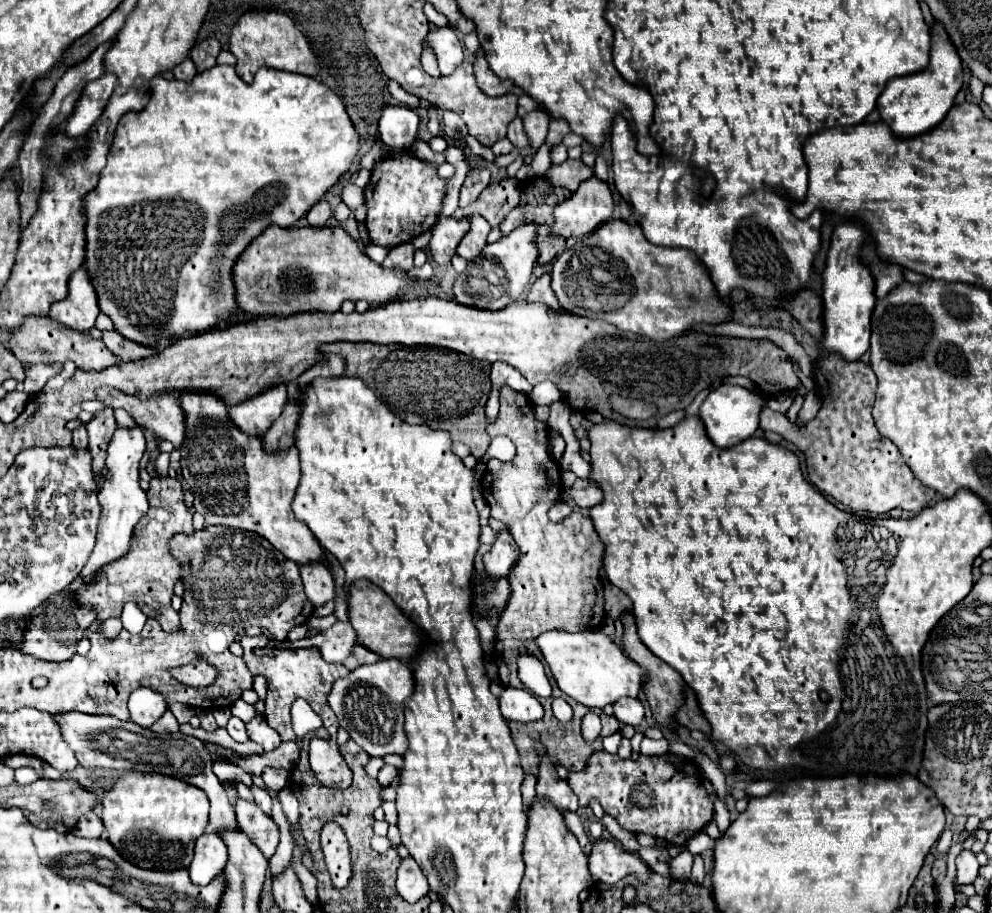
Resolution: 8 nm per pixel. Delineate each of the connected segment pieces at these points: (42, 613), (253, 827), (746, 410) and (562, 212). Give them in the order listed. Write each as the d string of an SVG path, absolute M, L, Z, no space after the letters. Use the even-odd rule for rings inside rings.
M65 590L63 594L51 596L43 606L33 610L33 616L23 632L23 642L19 650L39 660L49 660L49 662L67 660L75 654L75 644L83 638L83 632L87 626L89 626L89 618L85 614L75 616L75 600L67 596L67 590Z
M241 798L235 804L235 814L237 814L239 828L245 834L249 834L251 842L263 852L265 858L271 858L279 844L279 830L275 826L273 818L263 814L257 804L245 802Z
M723 384L717 390L711 390L699 408L699 420L705 426L709 440L717 448L731 448L747 438L751 438L759 428L759 410L763 406L763 398L757 392L745 390L741 386Z
M597 176L581 182L565 202L555 208L555 234L563 238L581 238L597 230L603 222L611 220L613 196L607 182Z

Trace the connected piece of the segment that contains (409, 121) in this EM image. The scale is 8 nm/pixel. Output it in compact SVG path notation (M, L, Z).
M387 106L379 118L379 136L389 150L403 150L415 142L419 116L407 106Z

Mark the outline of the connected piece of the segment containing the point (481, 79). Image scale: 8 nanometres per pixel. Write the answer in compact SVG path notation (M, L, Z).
M479 48L477 54L475 54L473 72L475 72L477 86L479 86L487 96L503 96L503 94L507 94L511 88L515 88L515 84L513 84L511 80L501 80L501 78L495 76L495 72L487 66L483 48Z

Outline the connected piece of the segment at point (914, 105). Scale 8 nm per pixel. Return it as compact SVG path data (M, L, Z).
M941 24L933 30L933 48L931 48L931 62L923 72L893 78L887 82L883 94L877 100L877 110L881 120L891 128L897 138L915 138L933 128L937 128L947 112L953 108L953 100L963 86L963 66L957 56L955 46L949 42Z

